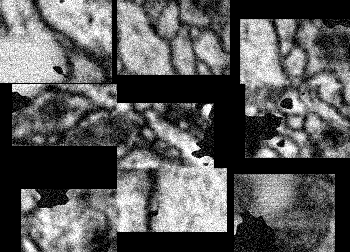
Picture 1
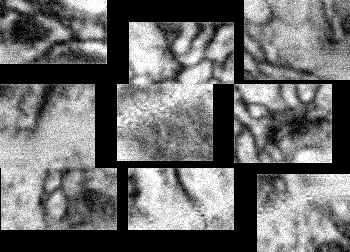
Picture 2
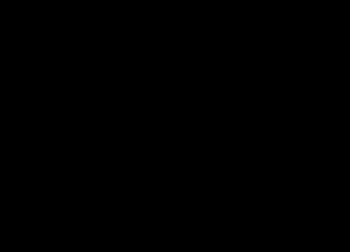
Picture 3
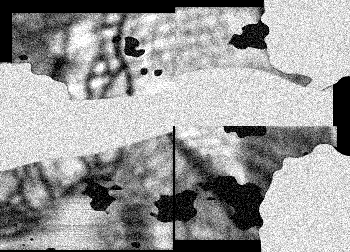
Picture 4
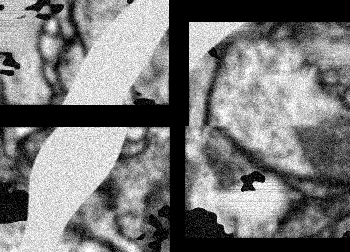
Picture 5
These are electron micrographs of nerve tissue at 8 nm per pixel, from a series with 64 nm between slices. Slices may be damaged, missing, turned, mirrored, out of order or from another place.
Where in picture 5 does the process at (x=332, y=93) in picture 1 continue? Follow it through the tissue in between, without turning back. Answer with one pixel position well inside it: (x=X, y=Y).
(x=51, y=48)

